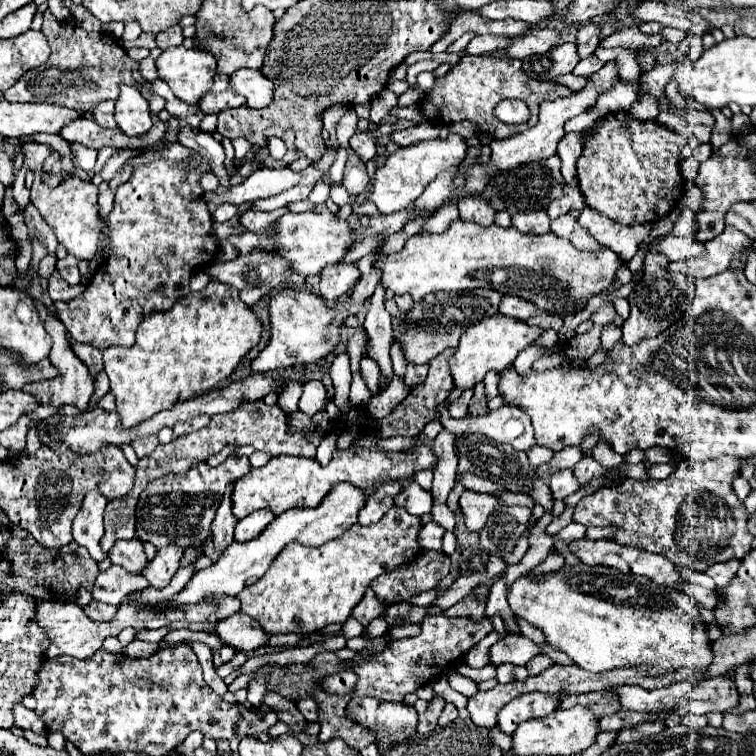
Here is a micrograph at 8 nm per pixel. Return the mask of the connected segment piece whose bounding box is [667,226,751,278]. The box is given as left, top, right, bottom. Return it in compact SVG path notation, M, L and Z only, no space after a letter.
M727 226L717 238L707 242L707 254L695 260L685 260L685 262L669 262L671 272L679 270L687 278L709 278L713 274L719 274L729 268L731 254L743 252L751 246L751 240L745 234L739 234L739 230L731 230Z

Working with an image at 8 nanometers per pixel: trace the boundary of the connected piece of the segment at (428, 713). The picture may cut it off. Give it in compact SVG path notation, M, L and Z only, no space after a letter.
M435 694L433 700L429 700L427 710L419 716L419 726L417 726L417 732L419 734L427 734L427 732L431 732L437 726L437 718L439 718L441 710L445 708L445 704L447 702L439 694Z

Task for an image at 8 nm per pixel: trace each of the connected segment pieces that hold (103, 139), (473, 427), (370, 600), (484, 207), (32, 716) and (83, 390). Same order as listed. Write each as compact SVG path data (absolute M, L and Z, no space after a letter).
M77 118L75 122L63 126L59 130L59 136L69 142L79 142L85 148L99 150L103 146L113 148L147 148L163 140L163 134L167 130L167 122L155 122L155 126L143 134L143 136L125 136L119 128L101 128L95 124L93 118Z
M439 404L437 410L441 412L445 430L451 430L457 436L465 432L485 432L493 440L509 442L515 450L529 450L535 444L531 418L527 418L527 412L523 412L519 406L507 404L485 416L463 416L459 420L449 418L445 404Z
M367 588L363 600L353 608L351 616L353 616L355 620L359 620L363 626L367 626L373 618L379 618L383 612L385 612L385 606L383 606L383 604L375 598L375 594Z
M463 198L459 202L459 216L463 220L477 222L481 226L489 226L489 224L493 224L495 210L491 210L491 206L487 202L483 202L481 198Z
M15 704L13 706L13 718L15 718L15 724L19 728L29 728L29 730L33 730L37 734L47 734L43 722L39 720L39 716L33 710L25 708L23 704Z
M37 302L37 310L41 314L41 320L45 324L45 330L49 332L49 336L53 338L53 348L51 348L51 354L49 354L49 360L51 364L59 370L59 376L51 378L51 380L43 380L43 382L33 382L33 384L25 384L23 386L23 392L29 392L33 396L37 396L37 400L41 404L53 404L53 406L63 406L63 404L73 404L81 410L87 408L89 404L89 398L93 394L93 378L87 370L87 366L77 358L77 354L73 352L71 344L69 344L69 336L67 336L67 330L63 326L63 322L59 318L55 318L41 302Z

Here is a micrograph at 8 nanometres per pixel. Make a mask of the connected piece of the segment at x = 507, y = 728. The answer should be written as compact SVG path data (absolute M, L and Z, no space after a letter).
M529 692L513 698L507 706L499 710L499 728L505 734L513 734L517 724L523 720L543 718L551 714L559 704L559 696L549 696L543 692Z

